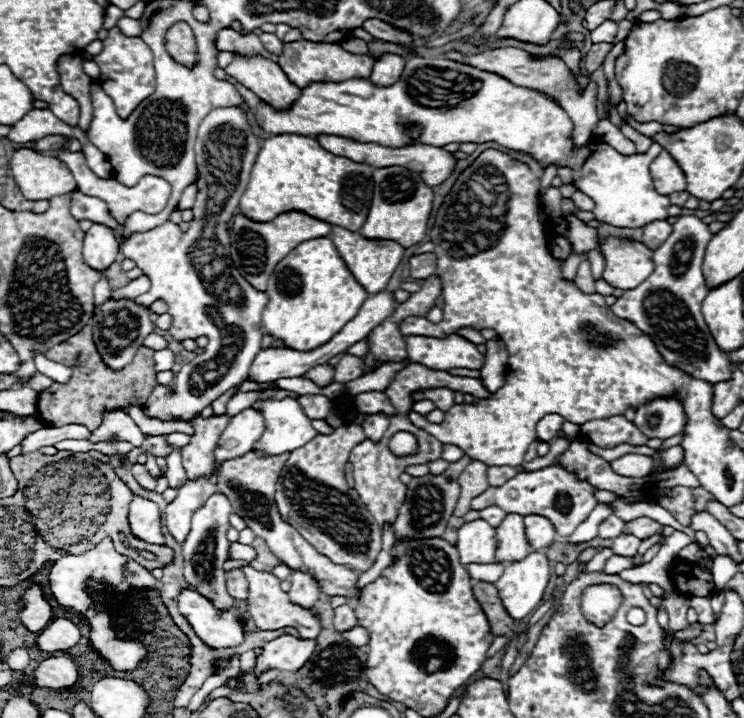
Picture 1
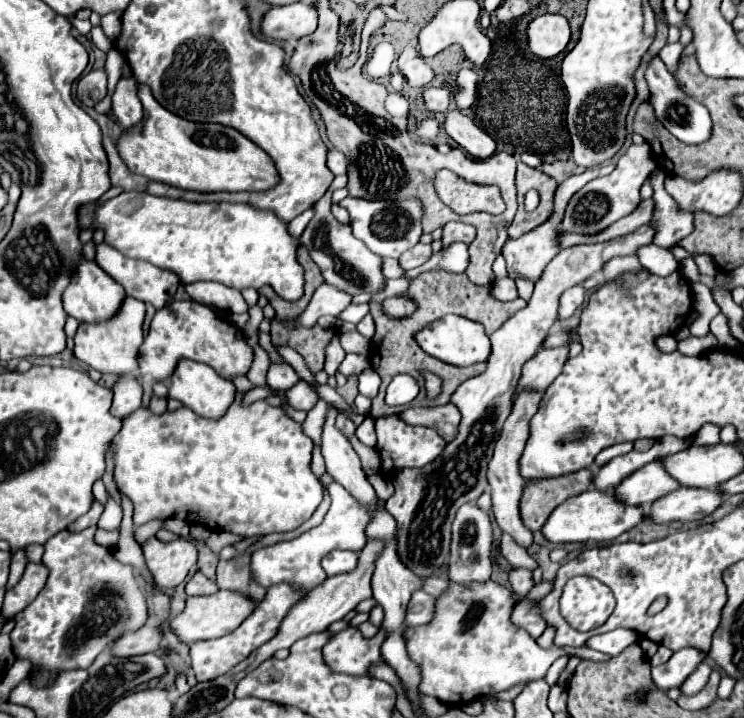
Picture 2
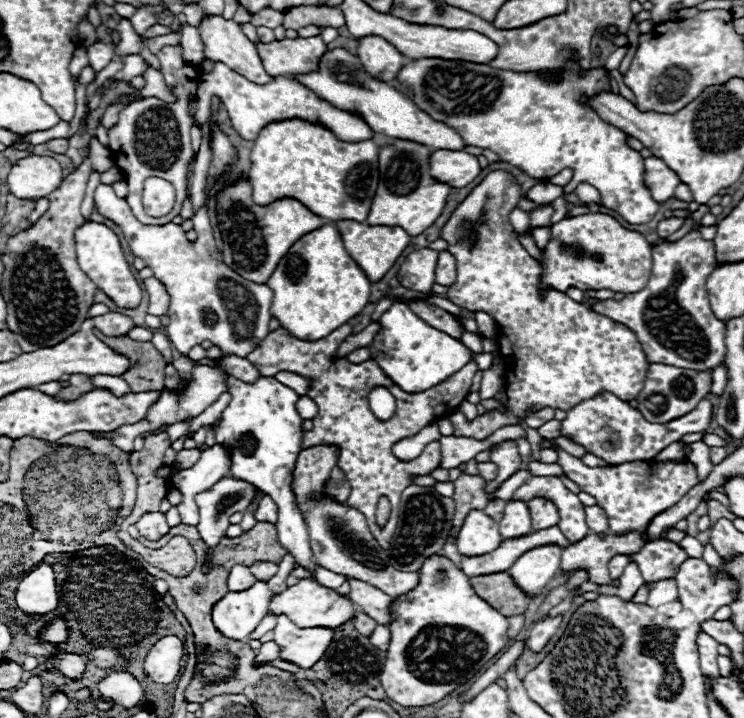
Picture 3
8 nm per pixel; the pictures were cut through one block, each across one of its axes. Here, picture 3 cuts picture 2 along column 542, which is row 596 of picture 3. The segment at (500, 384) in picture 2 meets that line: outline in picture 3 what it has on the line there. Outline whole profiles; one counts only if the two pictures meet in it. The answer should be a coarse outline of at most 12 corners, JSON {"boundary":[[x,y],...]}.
{"boundary":[[310,578],[270,600],[298,628],[352,620],[348,598]]}

